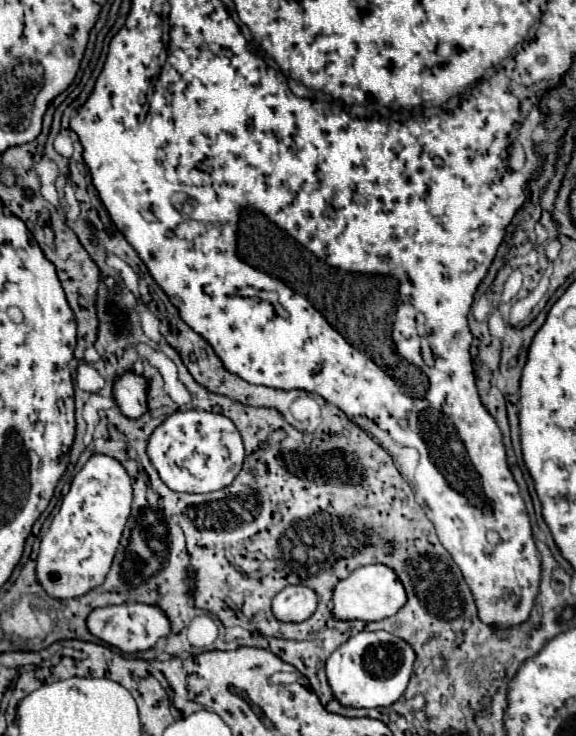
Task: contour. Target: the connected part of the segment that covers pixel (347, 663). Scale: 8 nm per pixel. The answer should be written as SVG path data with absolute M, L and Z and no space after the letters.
M362 632L340 644L326 660L332 696L346 708L378 708L394 704L412 674L414 652L406 642L388 632Z

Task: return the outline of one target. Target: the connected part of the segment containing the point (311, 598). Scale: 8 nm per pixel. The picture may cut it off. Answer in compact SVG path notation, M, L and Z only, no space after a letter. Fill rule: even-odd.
M286 586L272 598L272 614L280 622L304 622L316 610L318 596L306 586Z

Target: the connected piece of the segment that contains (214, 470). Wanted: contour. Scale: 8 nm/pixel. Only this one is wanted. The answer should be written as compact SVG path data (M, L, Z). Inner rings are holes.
M184 410L168 416L150 436L148 456L162 482L176 492L214 492L232 484L244 464L244 444L234 422L222 414Z

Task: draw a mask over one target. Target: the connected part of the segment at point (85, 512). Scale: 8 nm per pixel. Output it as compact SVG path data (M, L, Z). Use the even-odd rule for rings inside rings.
M94 454L74 476L58 514L42 538L36 578L52 598L74 598L100 586L114 560L122 530L130 516L132 486L126 470L114 458Z

